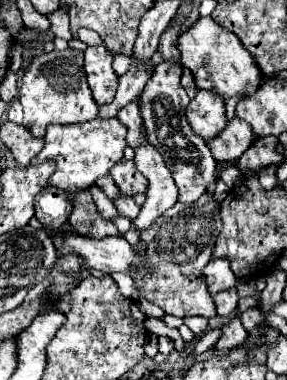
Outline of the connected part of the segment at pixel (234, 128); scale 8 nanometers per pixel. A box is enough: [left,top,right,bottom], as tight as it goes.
[206,119,258,163]

